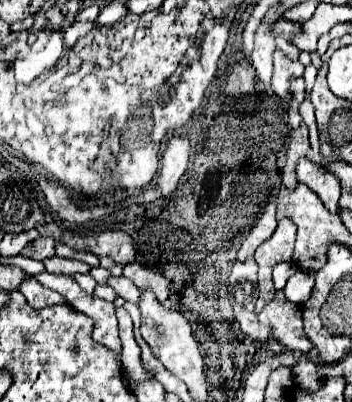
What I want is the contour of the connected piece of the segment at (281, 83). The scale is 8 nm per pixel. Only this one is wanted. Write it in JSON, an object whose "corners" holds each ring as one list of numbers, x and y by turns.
{"corners":[[281,50,273,52,273,92,283,100,289,102,289,80,291,76,301,76,303,74,303,64,301,62,293,62,287,56,283,56]]}

